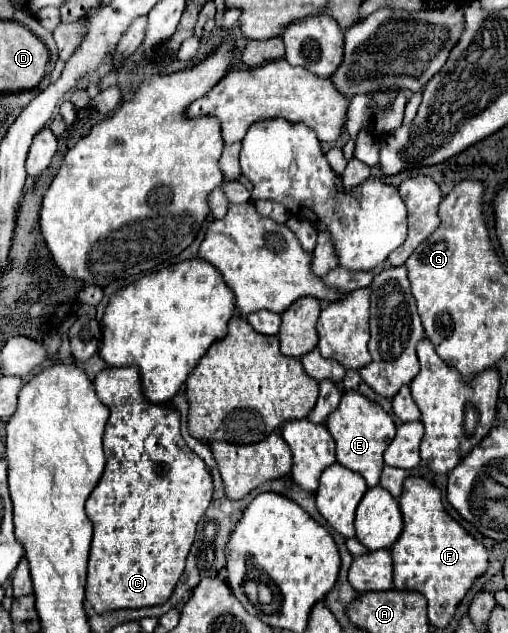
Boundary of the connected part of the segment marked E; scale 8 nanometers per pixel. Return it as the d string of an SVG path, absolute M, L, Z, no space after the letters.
M344 392L340 406L330 414L330 418L326 420L326 426L336 440L338 464L348 466L350 470L362 474L368 488L376 486L380 482L380 474L384 468L382 454L388 442L392 442L396 434L396 424L390 418L390 414L386 414L376 402L368 400L358 392Z

